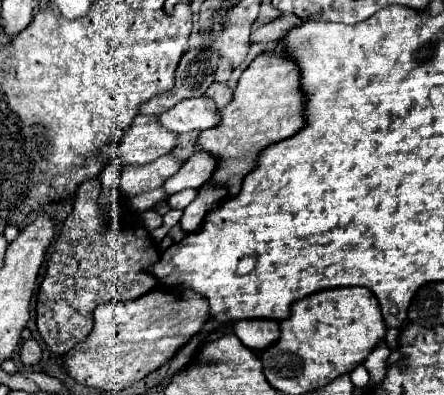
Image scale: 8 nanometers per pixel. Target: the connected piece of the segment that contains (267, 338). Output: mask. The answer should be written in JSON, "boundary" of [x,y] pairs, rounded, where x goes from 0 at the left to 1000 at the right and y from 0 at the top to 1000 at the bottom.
{"boundary":[[[599,805],[527,815],[523,835],[568,886],[590,886],[590,876],[608,876],[608,866],[626,856],[626,815]]]}

